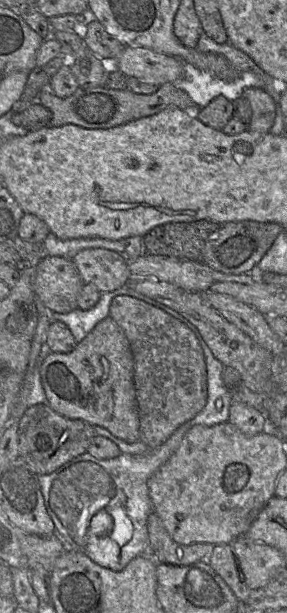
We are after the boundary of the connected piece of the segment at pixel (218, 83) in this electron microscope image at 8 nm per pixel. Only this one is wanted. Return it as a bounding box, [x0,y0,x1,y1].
[173,64,239,117]

